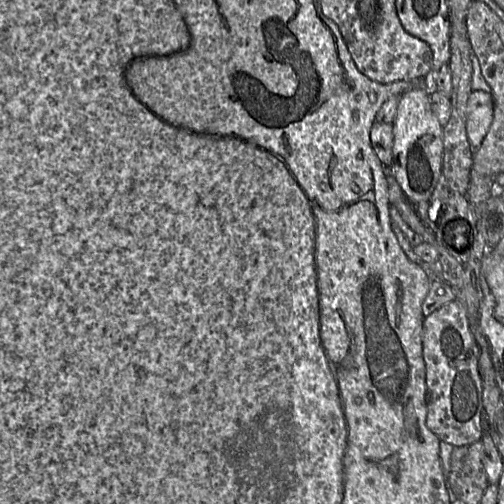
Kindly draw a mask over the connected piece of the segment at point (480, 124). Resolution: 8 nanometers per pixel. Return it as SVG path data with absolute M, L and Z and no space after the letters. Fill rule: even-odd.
M472 90L466 105L466 133L473 150L480 147L493 121L493 97L491 93Z

